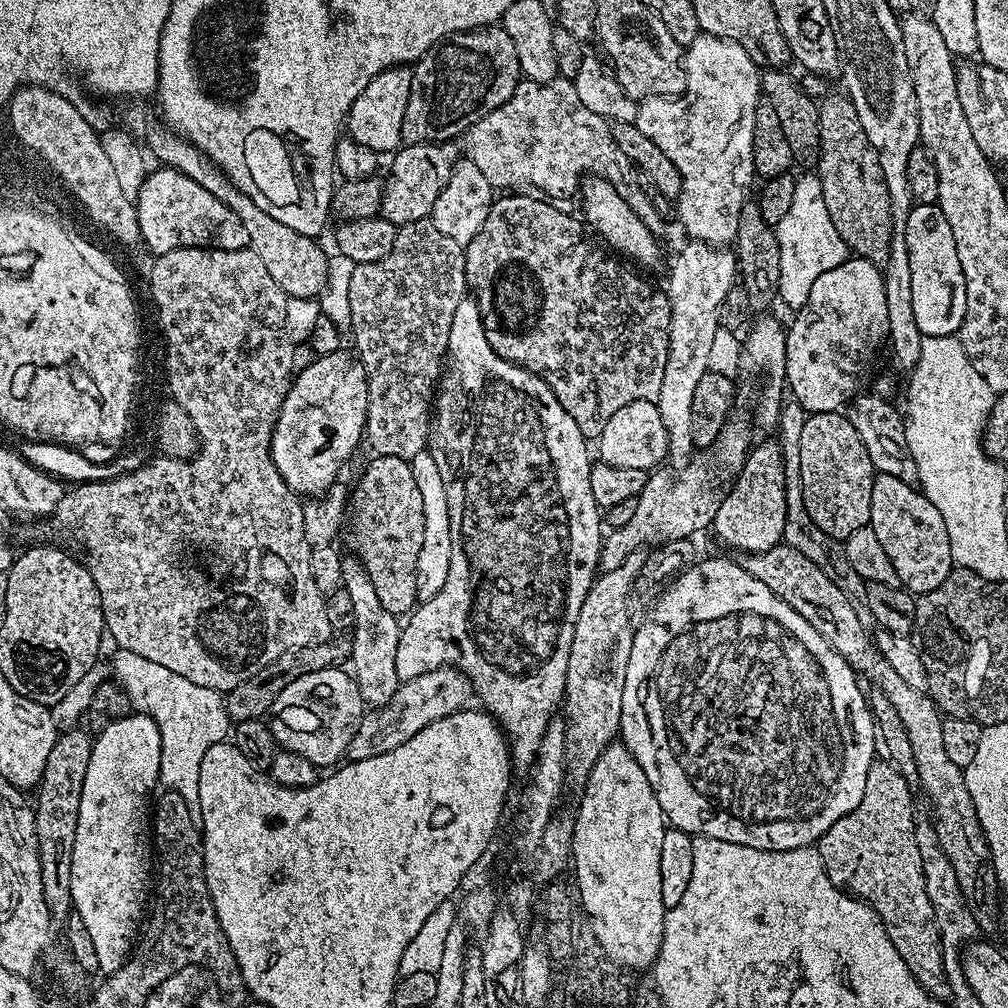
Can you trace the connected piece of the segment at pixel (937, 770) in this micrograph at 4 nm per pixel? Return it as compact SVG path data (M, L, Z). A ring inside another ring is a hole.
M786 543L774 545L765 552L749 552L741 555L738 560L739 567L743 568L747 575L758 578L762 586L770 586L774 594L778 594L779 600L785 606L798 610L799 616L806 618L810 626L826 642L830 642L833 653L840 656L859 674L871 687L882 690L886 698L890 698L890 706L902 718L902 726L906 730L906 738L910 738L910 750L914 754L914 766L916 767L916 780L924 787L928 794L928 800L932 803L931 815L936 821L938 830L938 842L950 858L950 866L954 866L954 874L958 874L958 886L962 886L962 894L968 899L970 910L976 919L977 929L981 933L997 931L1000 919L1001 897L996 897L998 885L996 883L996 871L992 868L992 854L988 849L988 843L984 832L980 829L978 814L974 810L974 800L970 798L970 790L966 790L966 778L964 769L954 766L954 761L946 755L946 741L942 738L942 715L931 696L924 692L914 690L890 667L890 662L882 658L882 654L876 651L873 637L868 636L869 629L861 623L854 606L798 550L794 550Z

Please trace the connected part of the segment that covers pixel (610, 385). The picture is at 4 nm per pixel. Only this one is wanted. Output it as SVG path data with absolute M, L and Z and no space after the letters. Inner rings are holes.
M516 194L501 195L504 196L501 200L500 197L493 199L490 214L486 214L486 222L482 222L482 230L478 230L478 234L474 234L474 238L464 249L467 287L471 291L472 288L476 291L474 299L477 308L480 309L480 322L484 325L484 333L494 351L503 360L508 360L519 368L525 368L538 378L542 378L546 382L546 386L550 386L554 398L558 398L562 410L566 410L566 414L570 414L570 418L574 418L574 422L578 422L578 430L582 430L582 434L586 438L598 438L602 434L606 422L610 422L610 418L614 418L614 414L618 414L618 410L622 410L622 406L632 406L639 400L655 402L660 397L662 374L666 374L668 339L672 325L668 293L664 290L655 292L646 281L639 280L630 269L623 268L619 264L619 262L621 263L619 259L611 260L607 256L609 253L599 243L591 244L584 237L583 230L575 224L575 219L571 215L556 210L548 200L536 201L523 194L512 195Z

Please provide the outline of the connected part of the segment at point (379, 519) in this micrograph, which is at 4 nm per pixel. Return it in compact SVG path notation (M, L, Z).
M389 456L372 458L364 468L358 494L355 498L353 495L350 510L362 512L366 522L376 528L372 532L372 540L368 542L368 550L358 559L370 576L370 582L374 582L374 594L378 594L378 602L382 602L382 606L386 606L386 610L398 618L411 613L418 604L416 575L424 533L422 494L414 482L411 463Z

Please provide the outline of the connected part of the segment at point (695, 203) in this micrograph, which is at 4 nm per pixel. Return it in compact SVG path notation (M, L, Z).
M701 34L694 38L692 44L687 45L686 51L683 53L684 58L684 91L675 98L666 96L651 96L649 100L639 101L636 110L635 126L662 150L670 158L670 162L677 167L678 174L681 176L680 195L674 200L674 212L680 215L680 224L689 232L693 241L701 244L715 244L717 246L728 246L735 241L738 234L738 214L742 210L742 206L749 199L748 187L754 181L754 173L752 170L752 143L754 142L754 122L756 121L756 106L761 103L762 93L760 90L760 74L761 69L750 58L750 54L746 54L746 50L742 50L742 46L738 46L738 42L730 42L726 38L718 38L717 36L709 36Z

